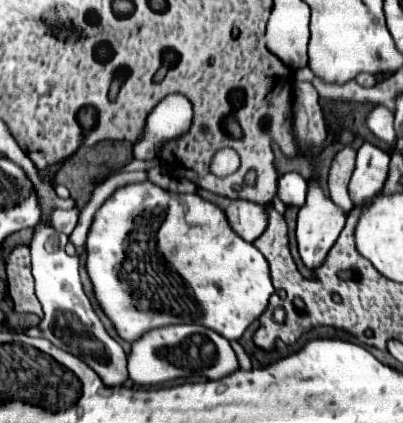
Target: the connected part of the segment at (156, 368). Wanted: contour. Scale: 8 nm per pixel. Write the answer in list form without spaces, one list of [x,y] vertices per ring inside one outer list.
[[[176,324],[150,330],[132,344],[132,352],[128,356],[128,376],[138,386],[160,384],[192,374],[202,374],[208,380],[218,380],[226,374],[232,374],[234,370],[238,370],[238,360],[230,342],[218,332],[198,324]]]

